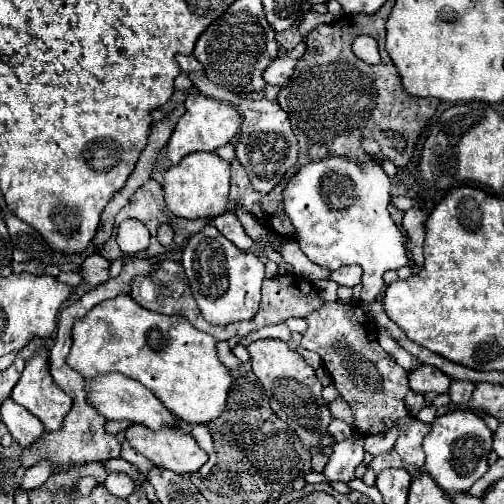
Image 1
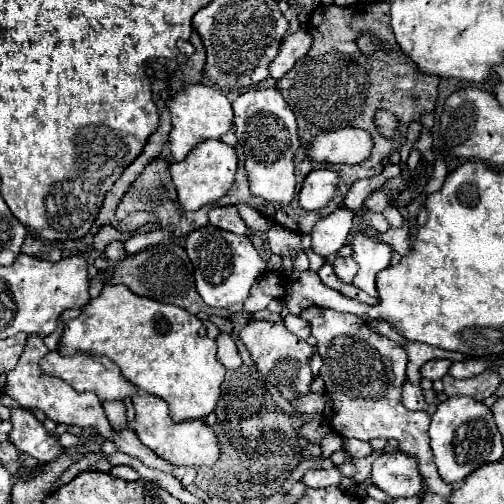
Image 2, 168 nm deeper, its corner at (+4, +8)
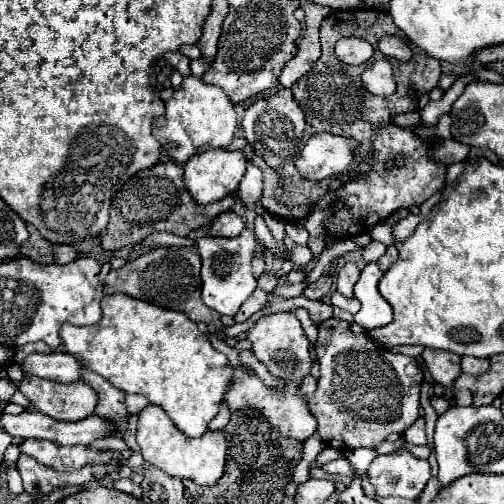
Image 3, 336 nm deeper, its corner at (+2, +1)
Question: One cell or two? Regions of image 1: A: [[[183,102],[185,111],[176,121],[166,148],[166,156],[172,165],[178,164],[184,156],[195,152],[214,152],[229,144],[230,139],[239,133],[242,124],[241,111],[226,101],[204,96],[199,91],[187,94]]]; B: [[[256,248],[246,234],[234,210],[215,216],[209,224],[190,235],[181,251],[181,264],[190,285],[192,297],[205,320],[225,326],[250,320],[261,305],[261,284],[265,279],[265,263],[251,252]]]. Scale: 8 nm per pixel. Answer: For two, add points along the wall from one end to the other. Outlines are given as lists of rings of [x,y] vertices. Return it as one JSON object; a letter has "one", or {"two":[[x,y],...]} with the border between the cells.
{"A":"one","B":{"two":[[211,221],[239,249],[250,251]]}}

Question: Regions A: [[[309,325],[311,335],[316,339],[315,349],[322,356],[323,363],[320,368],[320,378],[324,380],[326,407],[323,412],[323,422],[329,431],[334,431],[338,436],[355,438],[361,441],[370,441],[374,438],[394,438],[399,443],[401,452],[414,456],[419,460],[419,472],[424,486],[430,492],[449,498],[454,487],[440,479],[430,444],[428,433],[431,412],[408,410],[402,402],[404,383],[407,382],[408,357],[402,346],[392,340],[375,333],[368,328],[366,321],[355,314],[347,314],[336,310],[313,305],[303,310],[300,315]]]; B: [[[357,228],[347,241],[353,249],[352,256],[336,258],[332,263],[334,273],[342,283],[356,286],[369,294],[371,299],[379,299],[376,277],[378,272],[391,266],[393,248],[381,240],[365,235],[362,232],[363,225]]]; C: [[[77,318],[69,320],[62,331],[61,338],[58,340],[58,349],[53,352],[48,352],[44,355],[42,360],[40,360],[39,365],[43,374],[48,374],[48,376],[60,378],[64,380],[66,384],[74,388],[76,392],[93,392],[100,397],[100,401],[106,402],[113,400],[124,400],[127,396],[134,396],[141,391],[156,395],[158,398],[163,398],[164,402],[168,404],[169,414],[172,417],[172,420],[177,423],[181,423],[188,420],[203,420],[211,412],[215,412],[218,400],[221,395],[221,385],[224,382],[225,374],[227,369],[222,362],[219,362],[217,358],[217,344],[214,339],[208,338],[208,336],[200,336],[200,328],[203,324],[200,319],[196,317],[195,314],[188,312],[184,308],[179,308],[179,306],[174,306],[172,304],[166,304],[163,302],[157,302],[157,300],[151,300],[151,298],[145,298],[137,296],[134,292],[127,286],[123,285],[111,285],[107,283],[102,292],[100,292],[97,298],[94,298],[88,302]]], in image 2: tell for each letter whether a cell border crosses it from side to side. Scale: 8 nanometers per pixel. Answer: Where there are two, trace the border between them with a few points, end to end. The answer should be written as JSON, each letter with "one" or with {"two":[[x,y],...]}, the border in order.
{"A":"one","B":{"two":[[350,257],[357,263],[358,267],[353,276],[353,284]]},"C":{"two":[[57,351],[63,354],[84,351],[103,355],[139,391]]}}

